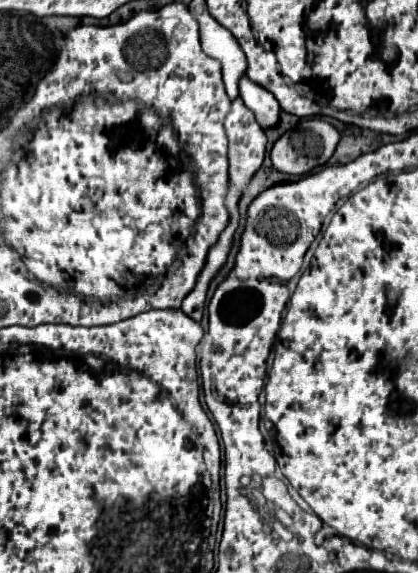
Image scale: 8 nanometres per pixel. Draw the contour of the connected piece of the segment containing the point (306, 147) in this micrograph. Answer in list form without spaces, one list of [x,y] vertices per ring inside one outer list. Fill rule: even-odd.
[[[306,119],[306,123],[300,125],[300,131],[298,129],[292,129],[292,131],[286,131],[272,147],[272,153],[270,153],[270,159],[274,163],[274,167],[282,173],[288,173],[288,175],[304,175],[316,167],[322,167],[330,161],[330,157],[334,155],[334,149],[340,141],[340,133],[334,125],[330,125],[328,121],[324,119]]]

